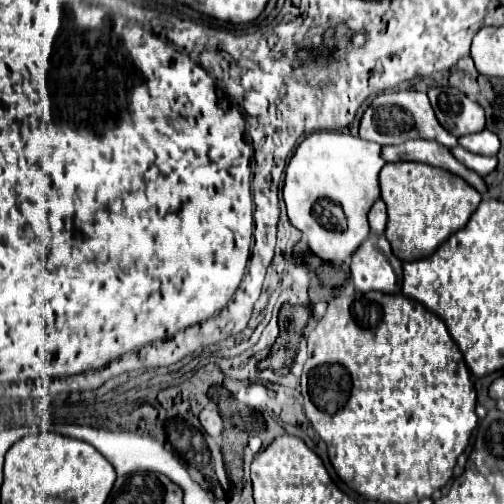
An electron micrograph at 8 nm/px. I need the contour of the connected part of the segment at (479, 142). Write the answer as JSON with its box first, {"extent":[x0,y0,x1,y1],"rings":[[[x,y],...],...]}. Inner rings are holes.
{"extent":[458,129,500,155],"rings":[[[484,129],[480,133],[464,135],[458,139],[458,143],[476,155],[496,155],[500,149],[500,139],[496,137],[496,133],[492,133],[488,129]]]}

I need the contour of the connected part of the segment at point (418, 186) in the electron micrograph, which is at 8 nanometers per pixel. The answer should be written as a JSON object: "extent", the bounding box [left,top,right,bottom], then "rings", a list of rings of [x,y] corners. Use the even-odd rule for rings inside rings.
{"extent":[380,163,482,261],"rings":[[[386,163],[380,171],[380,189],[388,209],[384,235],[400,261],[432,255],[450,235],[468,223],[482,201],[482,195],[462,177],[426,163]]]}

